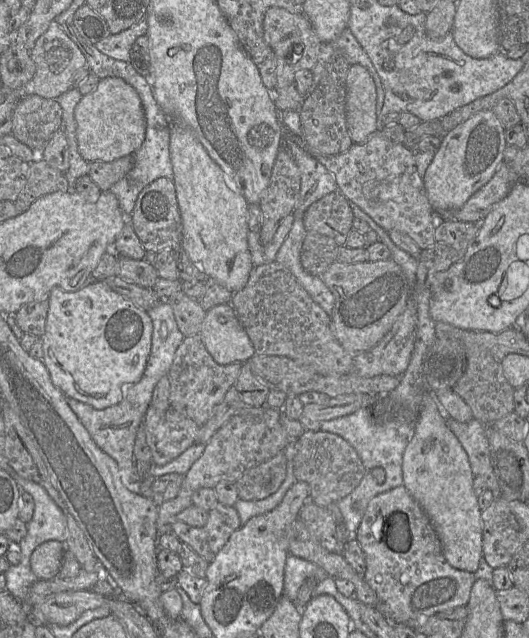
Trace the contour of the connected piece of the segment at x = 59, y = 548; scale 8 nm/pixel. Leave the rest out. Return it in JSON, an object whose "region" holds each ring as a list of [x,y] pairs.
{"region":[[[48,540],[33,551],[30,566],[39,580],[52,580],[59,575],[65,550],[65,543]]]}

